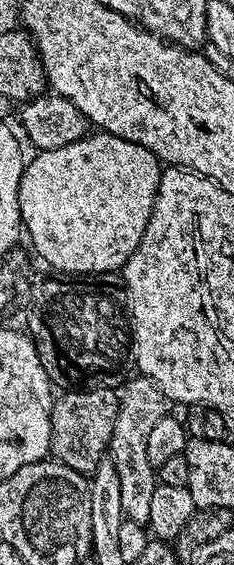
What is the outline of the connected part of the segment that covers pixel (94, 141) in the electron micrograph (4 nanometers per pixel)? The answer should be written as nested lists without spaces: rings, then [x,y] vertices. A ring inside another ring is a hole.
[[[92,132],[79,138],[77,142],[66,144],[62,148],[53,150],[41,150],[35,155],[37,158],[27,163],[24,167],[24,175],[20,178],[18,188],[18,204],[20,205],[20,221],[26,231],[26,238],[32,241],[31,249],[41,254],[49,262],[51,269],[66,274],[110,274],[119,271],[128,263],[128,258],[138,248],[142,236],[146,232],[146,224],[150,220],[150,212],[154,208],[154,200],[160,183],[162,163],[142,144],[134,144],[130,140],[122,140],[118,136],[107,132]]]

